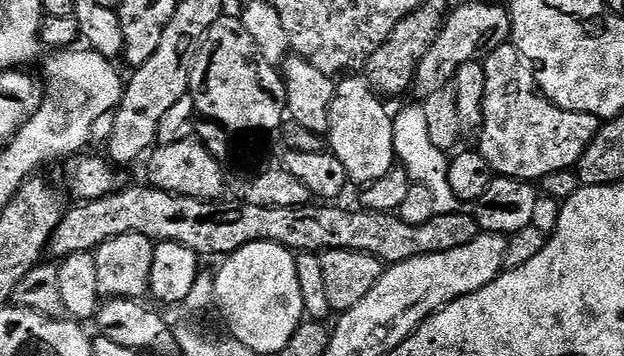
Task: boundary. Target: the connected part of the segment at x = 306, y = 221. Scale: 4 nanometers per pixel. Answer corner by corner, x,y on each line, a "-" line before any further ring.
141,183
133,189
122,187
110,195
97,201
81,201
73,204
65,212
62,223
54,227
54,235
48,244
48,253
53,258
63,259
79,253
95,253
96,249
106,239
114,239
118,235
146,235
153,241
169,241
170,243
182,243
182,247
190,247
199,253
201,258
217,257
223,259
229,253
238,251
250,243
259,241
273,241
282,247
291,249
296,253
326,253
329,249
341,249
342,251
358,251
368,253
383,261
385,266
397,265
406,259
418,259
422,255
438,255
442,251
454,251
454,247
466,247
466,243
474,243
474,239
480,236
481,231
471,212
463,213
437,213
434,219
430,219
421,225
406,223
399,215
390,213
370,213
352,209
335,209
332,203
312,203
307,207
291,209
290,207
254,207
254,203
233,199
229,205
224,205
223,200
203,201
202,199
190,199
182,195
167,193
161,189
153,189
147,184

